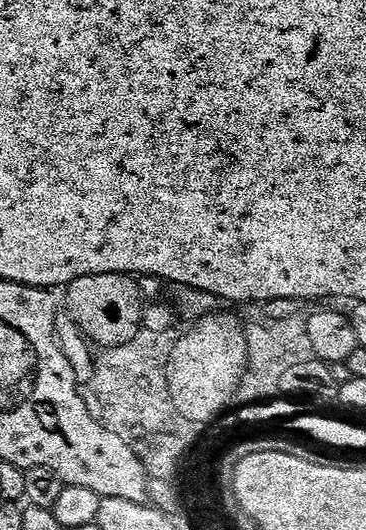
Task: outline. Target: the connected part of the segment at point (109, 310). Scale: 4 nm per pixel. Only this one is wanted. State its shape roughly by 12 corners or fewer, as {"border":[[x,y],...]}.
{"border":[[84,275],[63,307],[90,344],[128,347],[142,329],[136,278]]}

